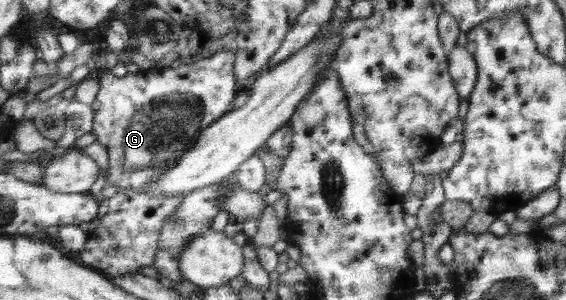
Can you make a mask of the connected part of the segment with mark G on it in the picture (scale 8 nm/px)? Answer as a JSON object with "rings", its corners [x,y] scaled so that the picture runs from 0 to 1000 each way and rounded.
{"rings":[[[408,147],[406,153],[399,153],[396,163],[380,173],[373,187],[366,193],[359,193],[345,210],[337,213],[322,213],[314,227],[292,223],[279,230],[267,227],[263,233],[246,237],[237,247],[224,247],[223,253],[207,253],[198,237],[186,243],[178,263],[178,303],[177,317],[170,330],[170,343],[164,353],[164,367],[168,370],[168,410],[164,423],[164,443],[171,450],[171,467],[182,483],[193,490],[193,503],[196,507],[196,570],[193,570],[193,617],[205,617],[210,623],[212,637],[235,630],[242,633],[242,640],[260,637],[263,627],[263,613],[270,607],[270,600],[277,600],[288,573],[295,573],[295,567],[306,560],[306,553],[313,550],[316,533],[323,530],[330,500],[336,500],[346,477],[352,470],[352,443],[366,423],[366,417],[373,417],[382,407],[394,377],[401,380],[401,363],[405,363],[405,350],[408,350],[408,337],[415,330],[415,233],[412,223],[412,210],[415,210],[415,147]]]}

